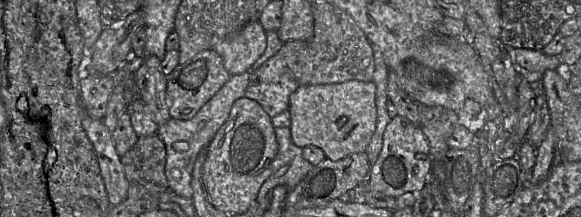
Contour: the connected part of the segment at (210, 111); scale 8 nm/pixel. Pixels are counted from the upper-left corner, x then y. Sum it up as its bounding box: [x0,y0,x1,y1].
[158,72,251,198]

